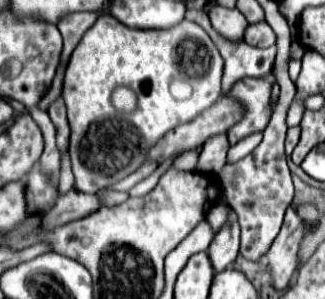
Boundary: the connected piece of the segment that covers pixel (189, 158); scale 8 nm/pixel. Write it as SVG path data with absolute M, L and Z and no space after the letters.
M185 151L185 153L183 153L183 155L173 163L173 167L183 169L183 171L195 171L197 157L199 157L199 153L197 153L197 151Z

